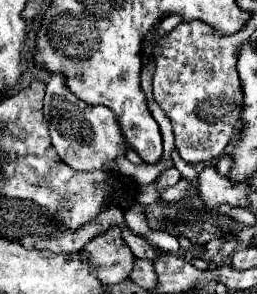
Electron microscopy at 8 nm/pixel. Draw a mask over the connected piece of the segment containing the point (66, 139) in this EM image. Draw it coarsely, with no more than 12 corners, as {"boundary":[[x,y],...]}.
{"boundary":[[53,74],[45,120],[75,170],[117,172],[127,150],[119,122]]}

